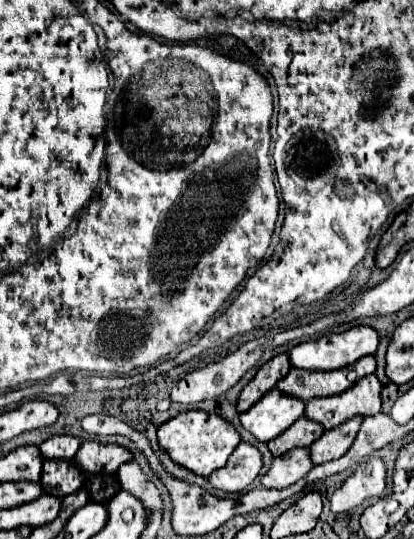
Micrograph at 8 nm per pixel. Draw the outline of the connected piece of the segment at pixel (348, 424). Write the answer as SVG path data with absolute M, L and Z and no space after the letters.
M353 417L353 421L345 421L345 425L339 425L331 431L325 431L311 447L309 447L309 455L311 461L315 465L339 459L347 453L347 449L351 447L351 443L355 441L355 435L359 431L361 425L361 417Z

